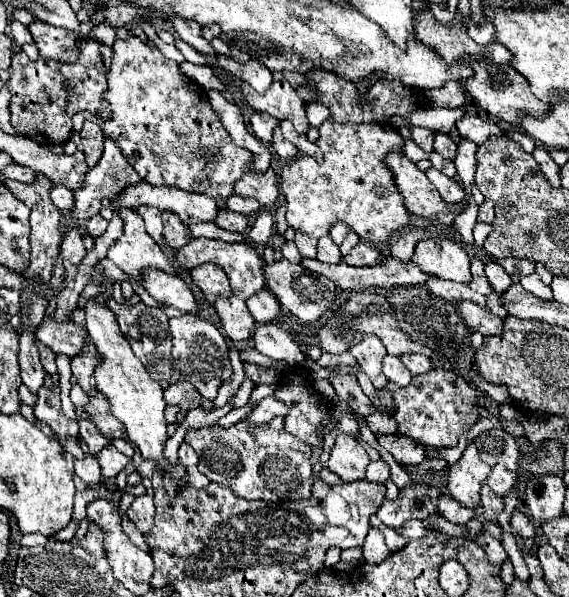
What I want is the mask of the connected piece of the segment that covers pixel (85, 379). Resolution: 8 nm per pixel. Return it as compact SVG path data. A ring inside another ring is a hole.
M86 338L80 354L76 354L72 358L72 374L86 394L98 392L96 382L94 382L94 370L98 366L98 362L102 362L102 356L98 354L98 350L94 350L94 342L90 342L90 338Z

